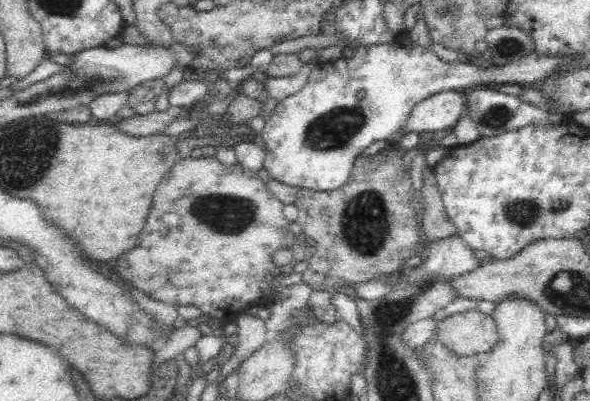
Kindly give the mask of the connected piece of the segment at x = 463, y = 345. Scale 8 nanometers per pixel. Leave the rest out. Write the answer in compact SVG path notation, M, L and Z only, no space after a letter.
M465 311L464 313L455 313L437 323L436 339L454 352L457 356L468 357L479 354L483 357L496 345L498 334L496 324L492 316L478 311Z

